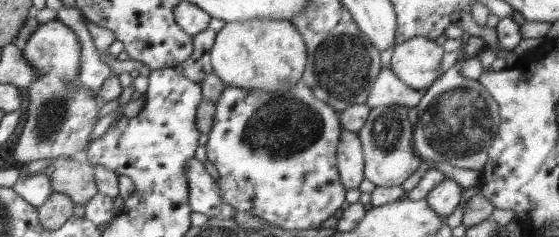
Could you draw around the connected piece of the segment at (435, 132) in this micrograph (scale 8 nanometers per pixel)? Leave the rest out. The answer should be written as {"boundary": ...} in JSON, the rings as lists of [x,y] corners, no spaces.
{"boundary":[[[458,61],[454,62],[430,87],[426,88],[426,94],[420,104],[410,108],[411,113],[416,113],[417,117],[413,121],[412,142],[415,152],[424,160],[437,160],[452,167],[482,170],[487,164],[490,146],[499,131],[499,106],[478,80],[468,79],[460,73],[461,64]]]}

